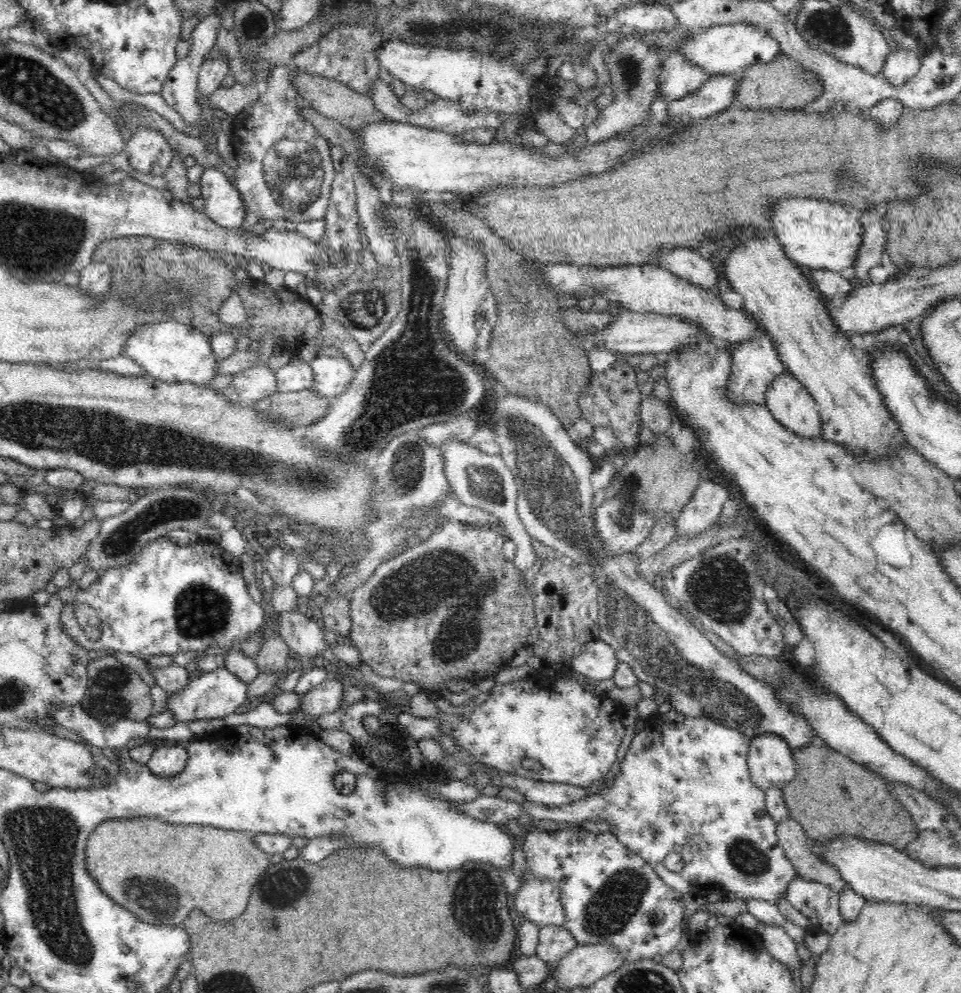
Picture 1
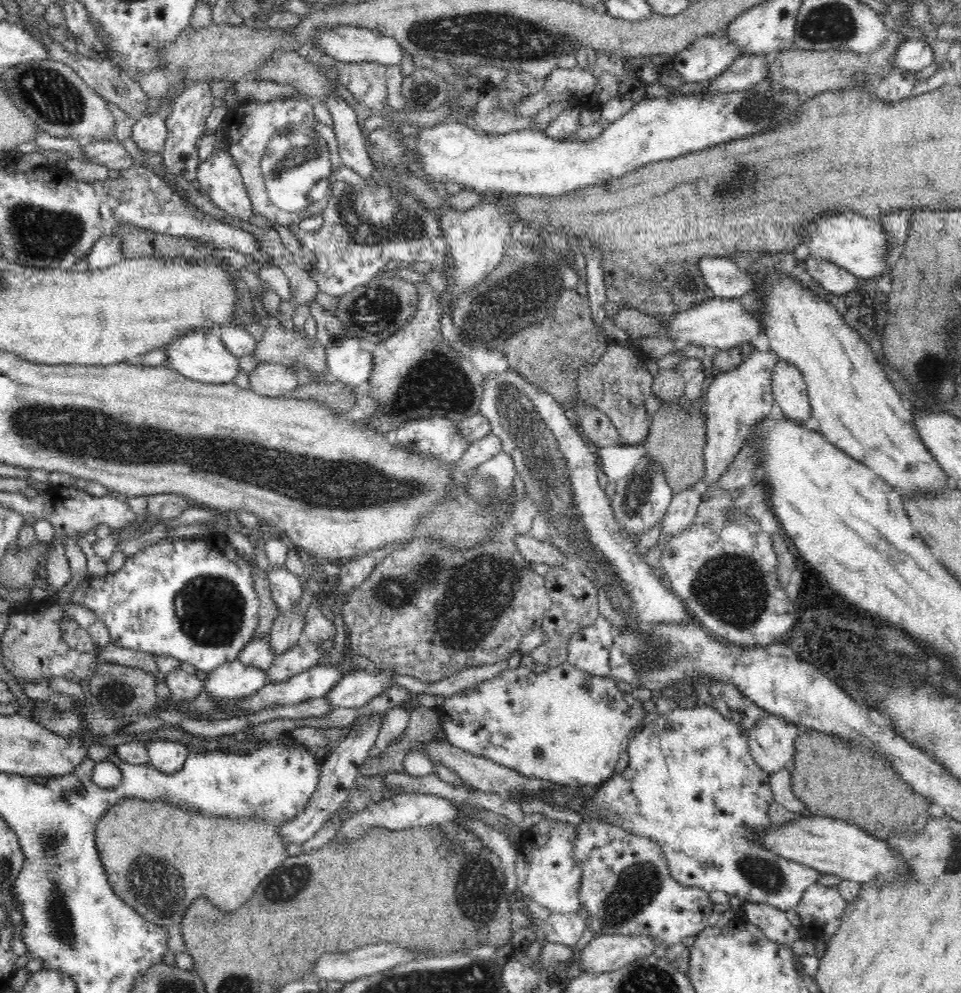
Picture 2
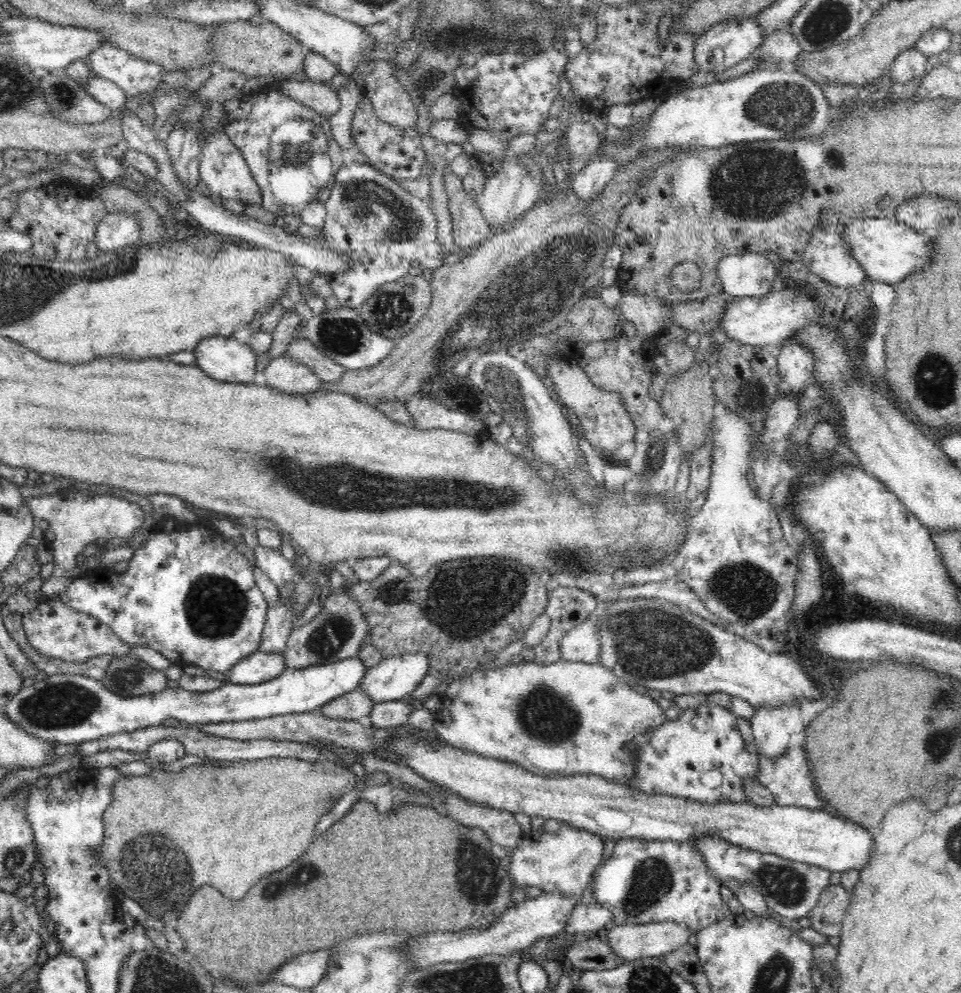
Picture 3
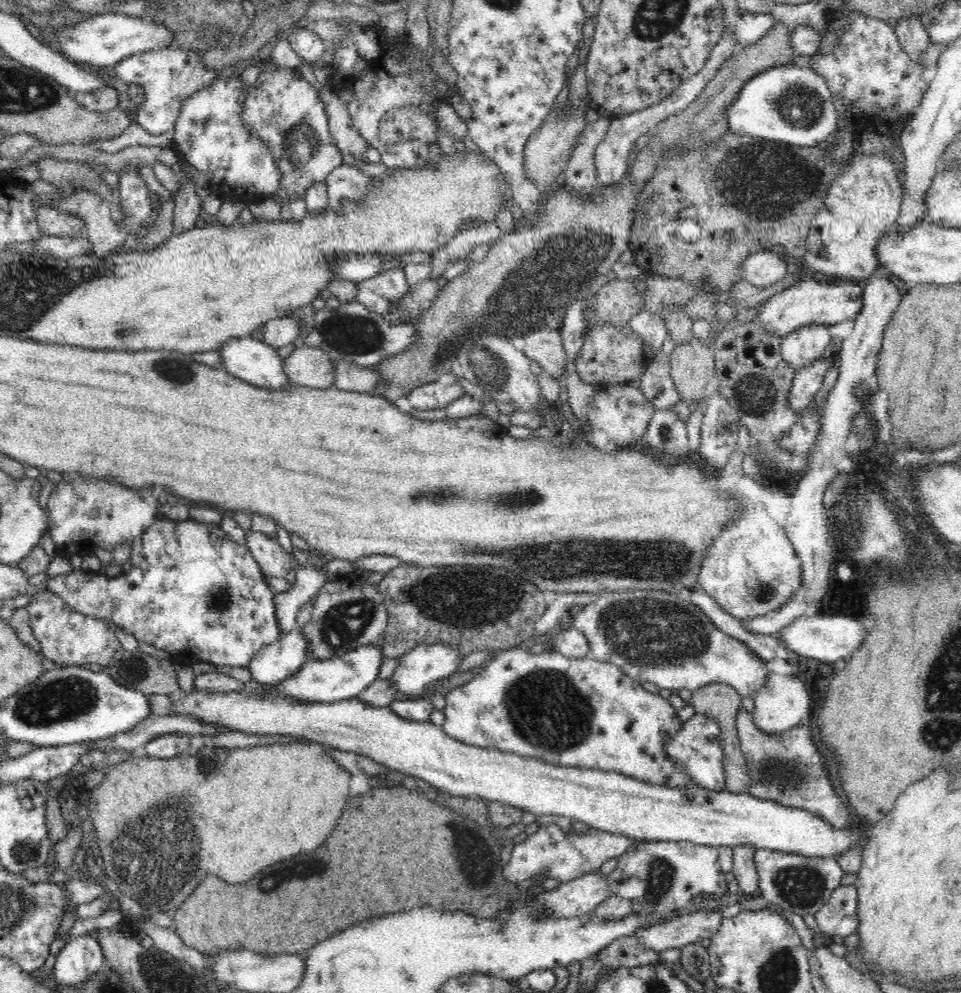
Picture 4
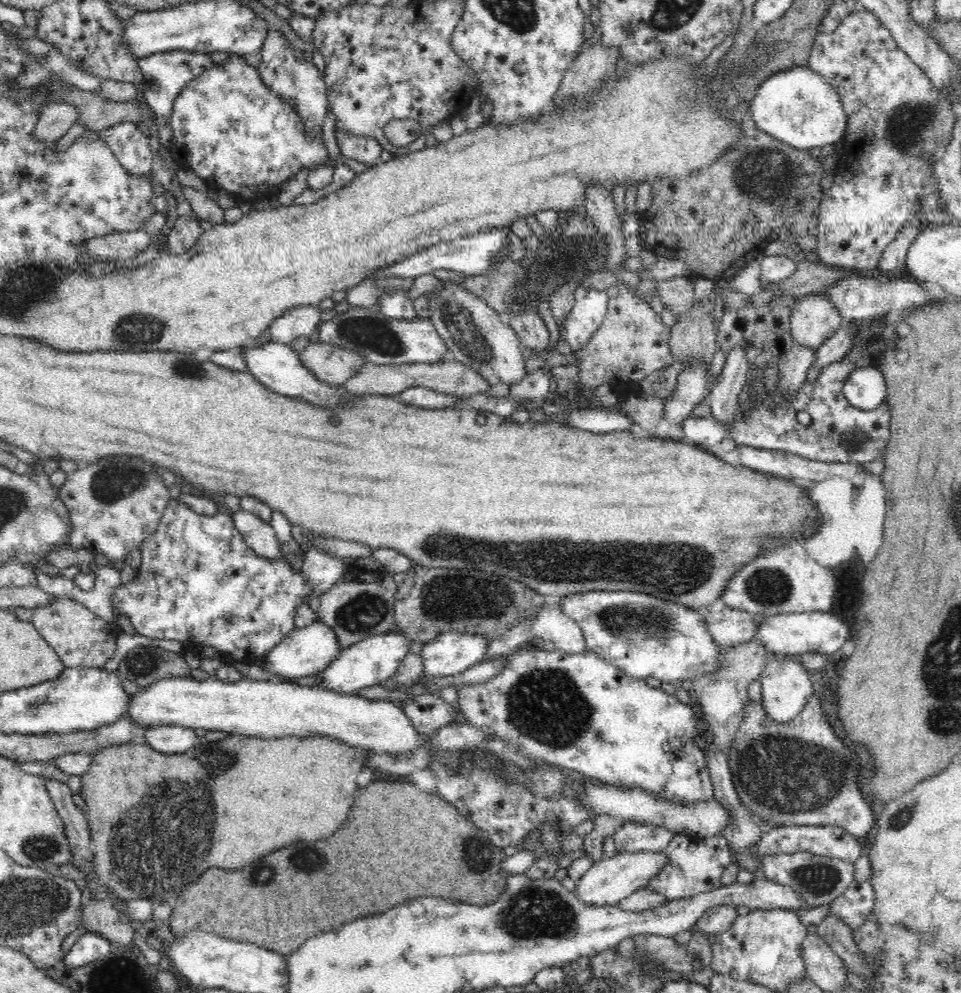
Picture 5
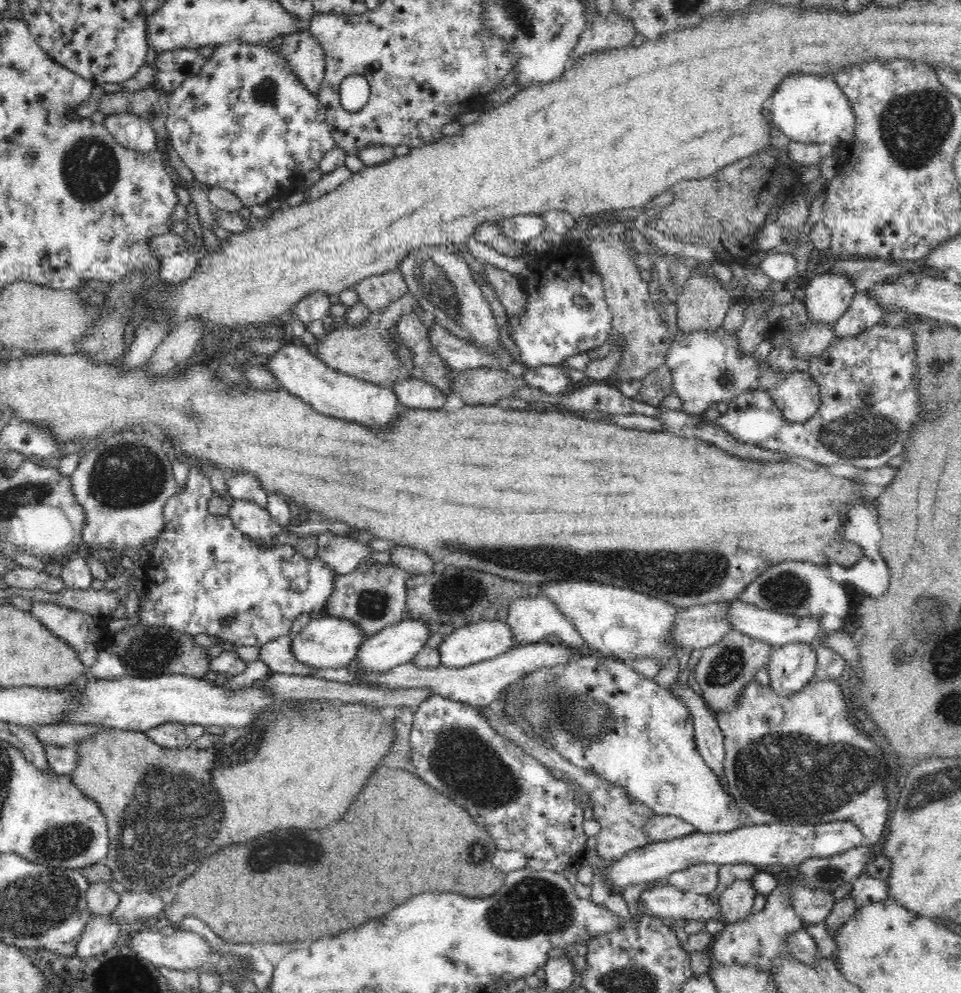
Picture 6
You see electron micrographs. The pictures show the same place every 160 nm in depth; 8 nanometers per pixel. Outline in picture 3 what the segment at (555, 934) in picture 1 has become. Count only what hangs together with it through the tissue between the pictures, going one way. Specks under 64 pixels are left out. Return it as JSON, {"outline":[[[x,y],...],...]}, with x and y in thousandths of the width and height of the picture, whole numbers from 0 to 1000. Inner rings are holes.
{"outline":[[[619,907],[613,911],[604,908],[598,913],[587,932],[588,941],[597,941],[599,944],[626,941],[635,933],[635,926],[639,924],[633,915],[629,915]]]}

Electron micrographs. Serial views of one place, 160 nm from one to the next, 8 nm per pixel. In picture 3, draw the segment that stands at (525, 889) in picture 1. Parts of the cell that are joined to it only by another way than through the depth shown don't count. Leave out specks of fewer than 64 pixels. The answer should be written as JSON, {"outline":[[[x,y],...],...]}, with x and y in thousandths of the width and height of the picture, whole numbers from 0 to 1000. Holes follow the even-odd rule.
{"outline":[[[568,825],[562,835],[545,840],[543,848],[534,856],[528,870],[529,884],[535,891],[558,892],[568,900],[580,898],[604,904],[626,860],[629,850],[623,841],[579,825]]]}

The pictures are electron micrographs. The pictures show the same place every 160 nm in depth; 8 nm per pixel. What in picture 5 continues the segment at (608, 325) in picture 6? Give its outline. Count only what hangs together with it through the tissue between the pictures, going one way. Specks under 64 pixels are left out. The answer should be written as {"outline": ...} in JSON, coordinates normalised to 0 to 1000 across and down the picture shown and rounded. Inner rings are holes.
{"outline":[[[601,289],[598,306],[583,328],[583,336],[596,354],[604,352],[631,320],[634,296],[632,293]]]}

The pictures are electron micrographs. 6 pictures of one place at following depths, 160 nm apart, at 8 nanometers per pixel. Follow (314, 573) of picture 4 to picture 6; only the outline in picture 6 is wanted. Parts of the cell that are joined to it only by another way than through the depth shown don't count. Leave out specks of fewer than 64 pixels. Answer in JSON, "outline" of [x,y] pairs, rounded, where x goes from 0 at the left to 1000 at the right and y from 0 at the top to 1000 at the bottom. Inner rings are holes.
{"outline":[[[341,534],[333,536],[330,547],[330,562],[352,579],[366,576],[389,556],[381,547],[350,539]]]}

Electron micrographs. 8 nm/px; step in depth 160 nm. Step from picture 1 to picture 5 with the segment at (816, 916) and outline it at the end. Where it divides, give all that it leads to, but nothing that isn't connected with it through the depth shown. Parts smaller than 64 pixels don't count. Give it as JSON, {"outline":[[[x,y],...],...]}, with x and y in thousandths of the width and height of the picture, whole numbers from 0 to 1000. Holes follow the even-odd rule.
{"outline":[[[887,887],[880,896],[864,910],[864,920],[874,923],[890,940],[906,924],[911,911],[911,898],[905,887]]]}

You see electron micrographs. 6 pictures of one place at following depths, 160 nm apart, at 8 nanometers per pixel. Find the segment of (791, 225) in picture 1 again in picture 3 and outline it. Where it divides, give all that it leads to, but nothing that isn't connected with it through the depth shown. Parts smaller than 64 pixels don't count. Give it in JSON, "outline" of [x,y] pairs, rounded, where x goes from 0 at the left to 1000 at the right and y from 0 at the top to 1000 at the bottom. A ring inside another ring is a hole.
{"outline":[[[901,220],[887,222],[880,227],[877,243],[883,248],[887,258],[897,267],[906,282],[916,286],[933,286],[951,273],[956,273],[968,264],[970,239],[955,236],[932,220]]]}

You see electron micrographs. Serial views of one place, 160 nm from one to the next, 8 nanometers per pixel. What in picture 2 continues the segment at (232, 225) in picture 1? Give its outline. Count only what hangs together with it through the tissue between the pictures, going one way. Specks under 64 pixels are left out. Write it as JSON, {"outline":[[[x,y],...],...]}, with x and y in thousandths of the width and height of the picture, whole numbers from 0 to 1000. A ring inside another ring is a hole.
{"outline":[[[237,152],[223,153],[208,165],[205,182],[216,193],[219,202],[239,220],[256,223],[263,217],[262,203],[256,192],[252,175]]]}

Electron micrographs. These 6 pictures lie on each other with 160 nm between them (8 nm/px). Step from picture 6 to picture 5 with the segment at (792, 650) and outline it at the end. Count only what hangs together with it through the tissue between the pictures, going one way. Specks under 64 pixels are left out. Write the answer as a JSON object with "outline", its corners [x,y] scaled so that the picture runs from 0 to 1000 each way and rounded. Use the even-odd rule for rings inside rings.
{"outline":[[[810,659],[797,669],[794,679],[790,682],[792,687],[792,709],[797,720],[805,727],[818,729],[826,724],[837,714],[845,702],[845,685],[843,677],[828,664],[828,661]]]}

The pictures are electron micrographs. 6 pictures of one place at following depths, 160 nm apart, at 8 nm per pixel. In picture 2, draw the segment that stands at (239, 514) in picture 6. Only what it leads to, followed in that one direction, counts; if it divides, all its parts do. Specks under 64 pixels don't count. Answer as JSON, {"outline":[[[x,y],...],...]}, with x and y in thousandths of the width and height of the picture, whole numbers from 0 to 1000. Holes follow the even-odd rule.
{"outline":[[[280,570],[277,579],[279,579],[284,605],[290,616],[302,616],[306,608],[310,608],[314,602],[315,585],[297,570],[291,570],[291,572]]]}

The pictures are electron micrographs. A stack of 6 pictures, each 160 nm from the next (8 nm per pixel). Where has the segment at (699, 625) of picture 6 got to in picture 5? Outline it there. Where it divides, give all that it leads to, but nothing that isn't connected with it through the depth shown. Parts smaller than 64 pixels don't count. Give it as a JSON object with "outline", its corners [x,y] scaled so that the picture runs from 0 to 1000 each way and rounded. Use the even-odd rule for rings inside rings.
{"outline":[[[754,610],[748,616],[738,615],[732,622],[742,645],[751,653],[755,653],[780,647],[798,620],[783,619],[778,615]]]}

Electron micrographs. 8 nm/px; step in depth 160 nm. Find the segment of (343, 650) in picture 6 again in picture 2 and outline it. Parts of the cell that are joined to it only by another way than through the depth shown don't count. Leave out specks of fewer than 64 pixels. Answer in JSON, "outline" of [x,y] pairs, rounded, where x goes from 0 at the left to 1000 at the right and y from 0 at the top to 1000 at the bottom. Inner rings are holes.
{"outline":[[[247,664],[227,671],[211,685],[211,696],[223,706],[229,706],[233,710],[258,704],[271,697],[275,691],[277,691],[277,676],[256,671]]]}

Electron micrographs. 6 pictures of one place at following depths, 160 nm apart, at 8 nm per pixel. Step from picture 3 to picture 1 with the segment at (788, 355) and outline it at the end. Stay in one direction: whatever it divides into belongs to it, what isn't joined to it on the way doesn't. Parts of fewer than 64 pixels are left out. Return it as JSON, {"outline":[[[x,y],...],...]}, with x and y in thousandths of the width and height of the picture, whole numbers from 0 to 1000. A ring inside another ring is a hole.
{"outline":[[[819,374],[804,383],[796,399],[796,408],[822,436],[839,442],[854,440],[851,407],[824,376]]]}

